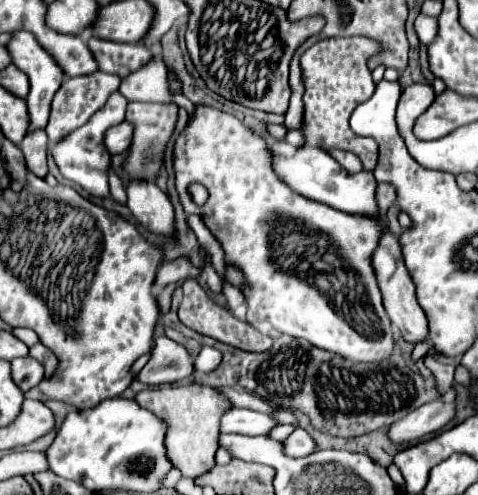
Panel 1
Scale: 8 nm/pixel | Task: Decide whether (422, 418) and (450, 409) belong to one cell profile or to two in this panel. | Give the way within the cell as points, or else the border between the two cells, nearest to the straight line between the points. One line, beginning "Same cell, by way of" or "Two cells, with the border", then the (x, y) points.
Same cell, by way of (423, 417)

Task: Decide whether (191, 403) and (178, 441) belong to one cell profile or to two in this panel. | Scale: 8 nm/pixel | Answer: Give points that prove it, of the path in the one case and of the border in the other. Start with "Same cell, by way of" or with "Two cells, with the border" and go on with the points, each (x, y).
Same cell, by way of (194, 422)

